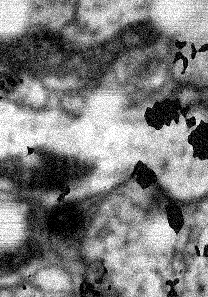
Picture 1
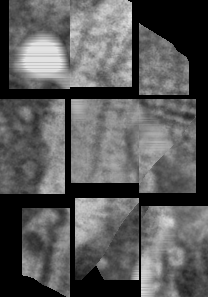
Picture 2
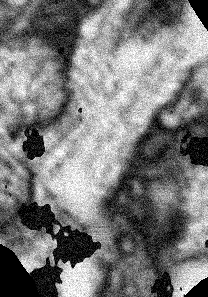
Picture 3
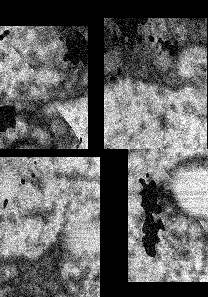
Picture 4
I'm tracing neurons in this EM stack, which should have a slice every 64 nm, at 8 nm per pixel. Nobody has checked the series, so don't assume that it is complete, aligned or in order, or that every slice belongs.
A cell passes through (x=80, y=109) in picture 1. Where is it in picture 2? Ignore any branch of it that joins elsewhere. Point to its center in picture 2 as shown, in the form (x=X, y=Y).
(x=29, y=170)

